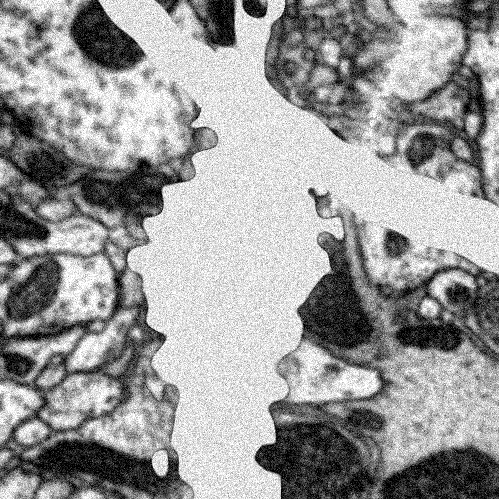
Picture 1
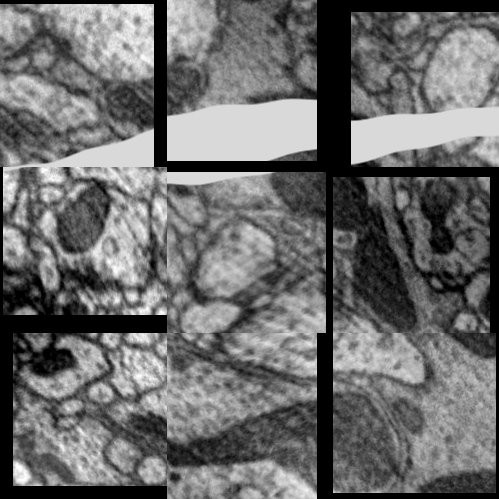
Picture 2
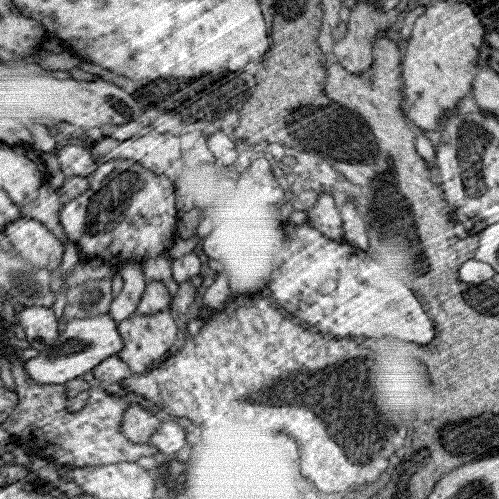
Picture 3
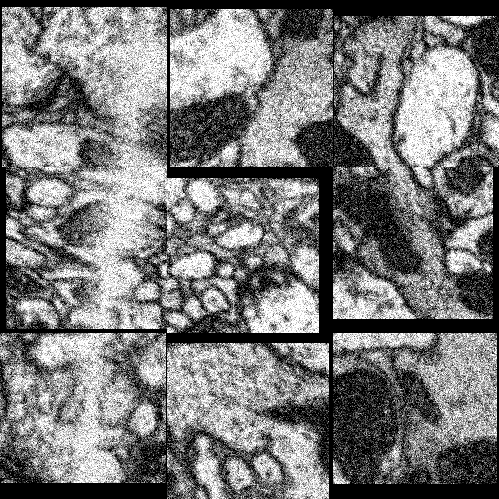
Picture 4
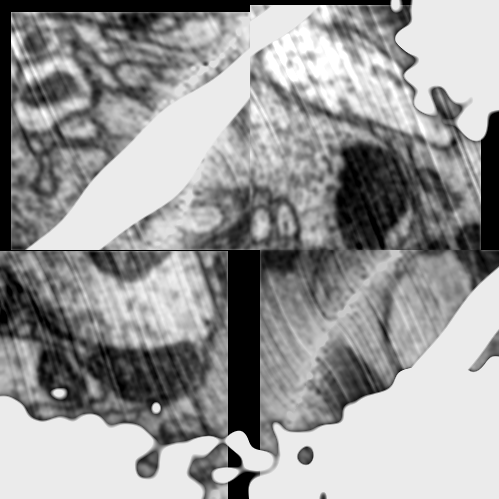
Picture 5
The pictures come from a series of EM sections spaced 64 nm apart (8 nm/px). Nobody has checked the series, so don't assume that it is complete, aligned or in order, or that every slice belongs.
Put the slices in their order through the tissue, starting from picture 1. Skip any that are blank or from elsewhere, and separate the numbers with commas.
1, 2, 3, 4, 5

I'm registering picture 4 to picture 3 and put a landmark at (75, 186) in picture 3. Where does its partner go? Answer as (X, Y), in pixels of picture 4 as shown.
(35, 213)

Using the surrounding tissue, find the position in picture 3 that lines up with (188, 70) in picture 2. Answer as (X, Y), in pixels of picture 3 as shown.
(233, 80)

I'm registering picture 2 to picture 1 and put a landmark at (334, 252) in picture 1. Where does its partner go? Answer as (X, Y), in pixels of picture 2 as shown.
(380, 241)

